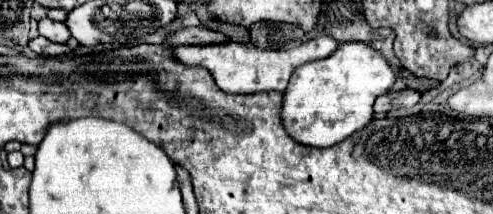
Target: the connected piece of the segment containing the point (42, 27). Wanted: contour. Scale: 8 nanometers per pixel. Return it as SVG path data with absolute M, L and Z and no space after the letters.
M43 18L39 22L39 34L45 36L47 40L51 40L51 42L57 42L57 44L65 44L71 36L63 22L53 22L49 18Z

